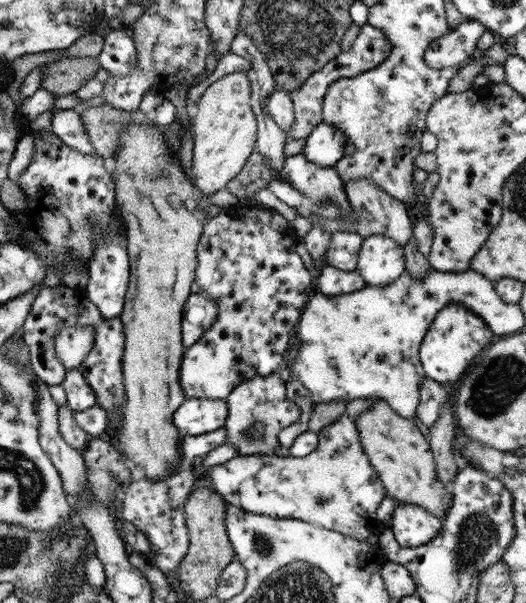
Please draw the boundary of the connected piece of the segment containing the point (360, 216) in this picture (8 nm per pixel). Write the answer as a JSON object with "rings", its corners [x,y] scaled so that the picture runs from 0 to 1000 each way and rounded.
{"rings":[[[696,297],[677,303],[663,302],[656,310],[656,320],[669,343],[673,380],[667,383],[681,386],[690,395],[703,390],[734,390],[745,393],[760,410],[768,410],[779,400],[779,393],[785,390],[785,376],[768,337],[730,322]]]}

